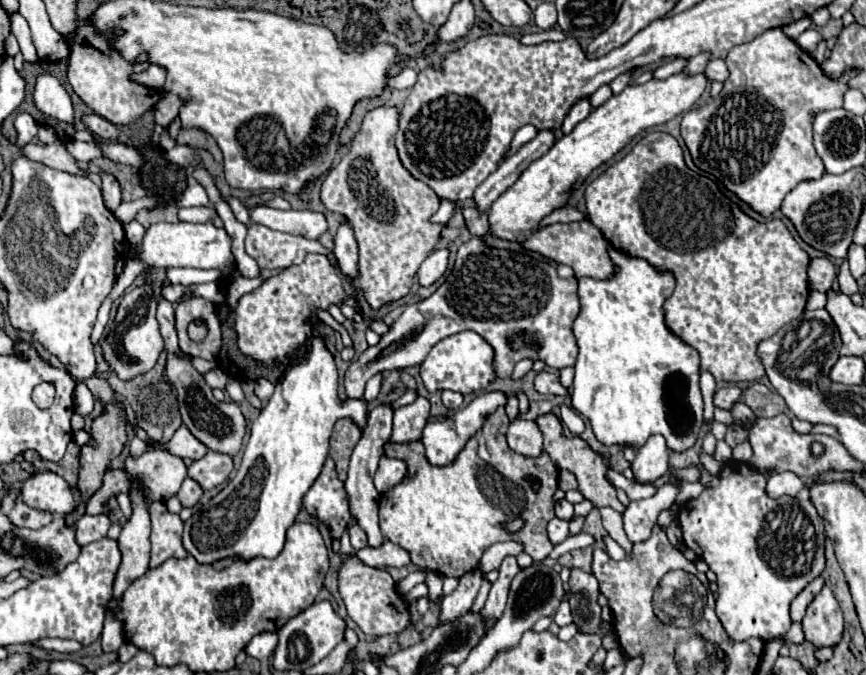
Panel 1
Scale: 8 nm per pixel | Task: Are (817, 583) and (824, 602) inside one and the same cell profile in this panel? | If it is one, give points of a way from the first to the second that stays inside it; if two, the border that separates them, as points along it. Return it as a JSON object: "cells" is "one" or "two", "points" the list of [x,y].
{"cells":"two","points":[[801,623],[806,615],[808,606],[825,585]]}

